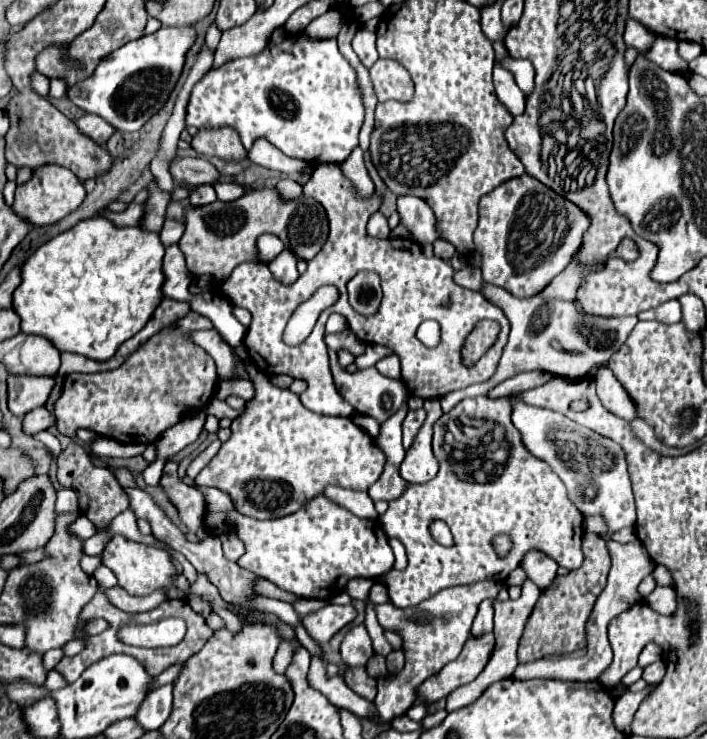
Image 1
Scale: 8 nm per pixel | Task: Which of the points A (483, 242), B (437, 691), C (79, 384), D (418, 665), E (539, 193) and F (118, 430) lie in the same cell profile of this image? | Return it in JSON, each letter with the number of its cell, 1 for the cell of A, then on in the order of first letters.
{"A":1,"B":2,"C":3,"D":4,"E":1,"F":3}

